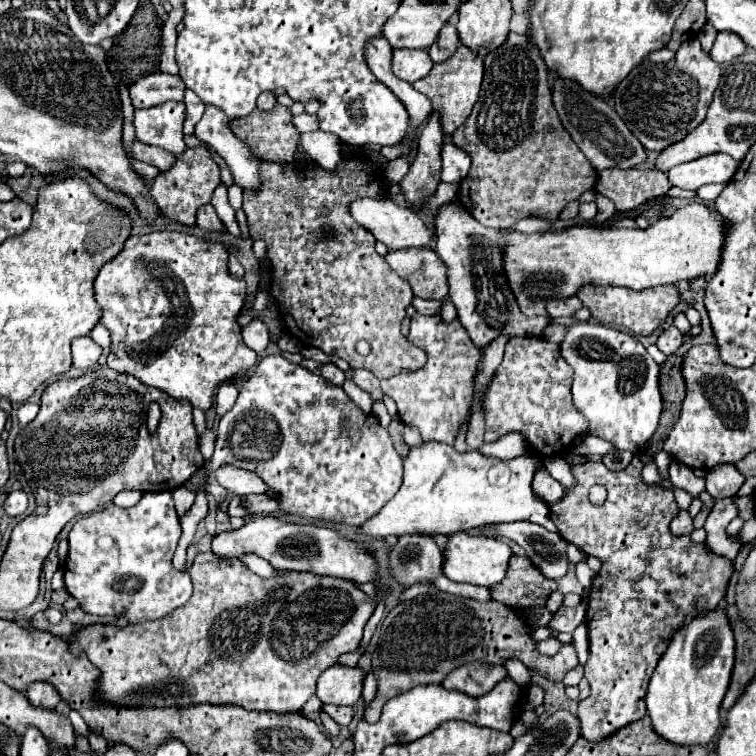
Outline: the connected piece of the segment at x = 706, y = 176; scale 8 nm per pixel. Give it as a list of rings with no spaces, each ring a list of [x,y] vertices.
[[[719,152],[703,156],[695,162],[679,164],[667,172],[671,186],[677,186],[681,190],[697,190],[705,184],[713,182],[729,182],[737,170],[739,162],[735,162],[731,156]]]

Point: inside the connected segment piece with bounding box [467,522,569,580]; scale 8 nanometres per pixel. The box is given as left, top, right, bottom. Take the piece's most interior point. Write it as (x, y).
(546, 549)

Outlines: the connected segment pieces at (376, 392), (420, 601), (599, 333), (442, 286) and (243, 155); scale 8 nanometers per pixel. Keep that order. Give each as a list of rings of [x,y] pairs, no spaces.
[[[353,370],[353,382],[371,394],[371,400],[383,400],[383,392],[379,388],[379,380],[369,370]]]
[[[429,592],[429,594],[417,596],[413,600],[401,602],[385,616],[383,626],[379,624],[379,644],[373,652],[373,674],[377,678],[377,694],[375,694],[373,702],[365,708],[363,720],[377,722],[387,700],[399,696],[405,690],[415,688],[417,684],[419,686],[441,684],[449,672],[453,672],[455,668],[459,668],[463,664],[477,662],[477,660],[489,662],[489,664],[503,664],[503,660],[507,660],[507,658],[517,658],[525,666],[537,668],[543,676],[547,676],[553,682],[561,682],[563,676],[579,664],[573,646],[563,646],[559,656],[541,656],[535,648],[535,642],[529,636],[527,624],[523,624],[519,614],[513,608],[499,604],[495,600],[481,604],[477,600],[459,598],[459,596],[451,596],[445,592]]]
[[[575,322],[561,342],[561,356],[575,370],[573,402],[589,420],[591,434],[599,436],[619,450],[641,452],[653,436],[663,396],[659,392],[659,364],[647,354],[645,346],[625,332],[611,326]]]
[[[431,248],[395,250],[385,256],[391,270],[409,282],[415,296],[425,300],[443,300],[449,296],[445,264]]]
[[[211,106],[205,108],[203,118],[195,126],[195,136],[211,146],[227,164],[233,182],[243,190],[257,190],[261,184],[259,176],[259,162],[253,154],[249,144],[235,138],[229,128],[229,118],[223,110]]]

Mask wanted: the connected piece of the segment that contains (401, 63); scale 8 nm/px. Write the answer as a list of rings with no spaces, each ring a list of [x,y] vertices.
[[[393,50],[393,74],[409,84],[421,80],[433,68],[427,50]]]

